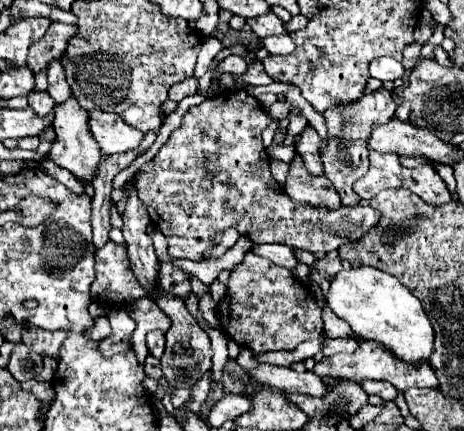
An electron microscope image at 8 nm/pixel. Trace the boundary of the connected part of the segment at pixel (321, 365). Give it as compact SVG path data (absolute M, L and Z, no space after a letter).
M360 342L358 350L354 354L336 354L336 356L330 356L330 358L322 358L314 366L314 372L320 378L322 376L334 376L334 378L352 380L356 384L362 384L364 380L386 380L394 388L398 388L400 392L406 392L408 388L436 388L436 384L438 384L436 374L432 372L428 362L420 364L418 368L412 368L410 364L404 364L402 360L396 360L386 348L380 348L380 344L372 344L372 342Z

